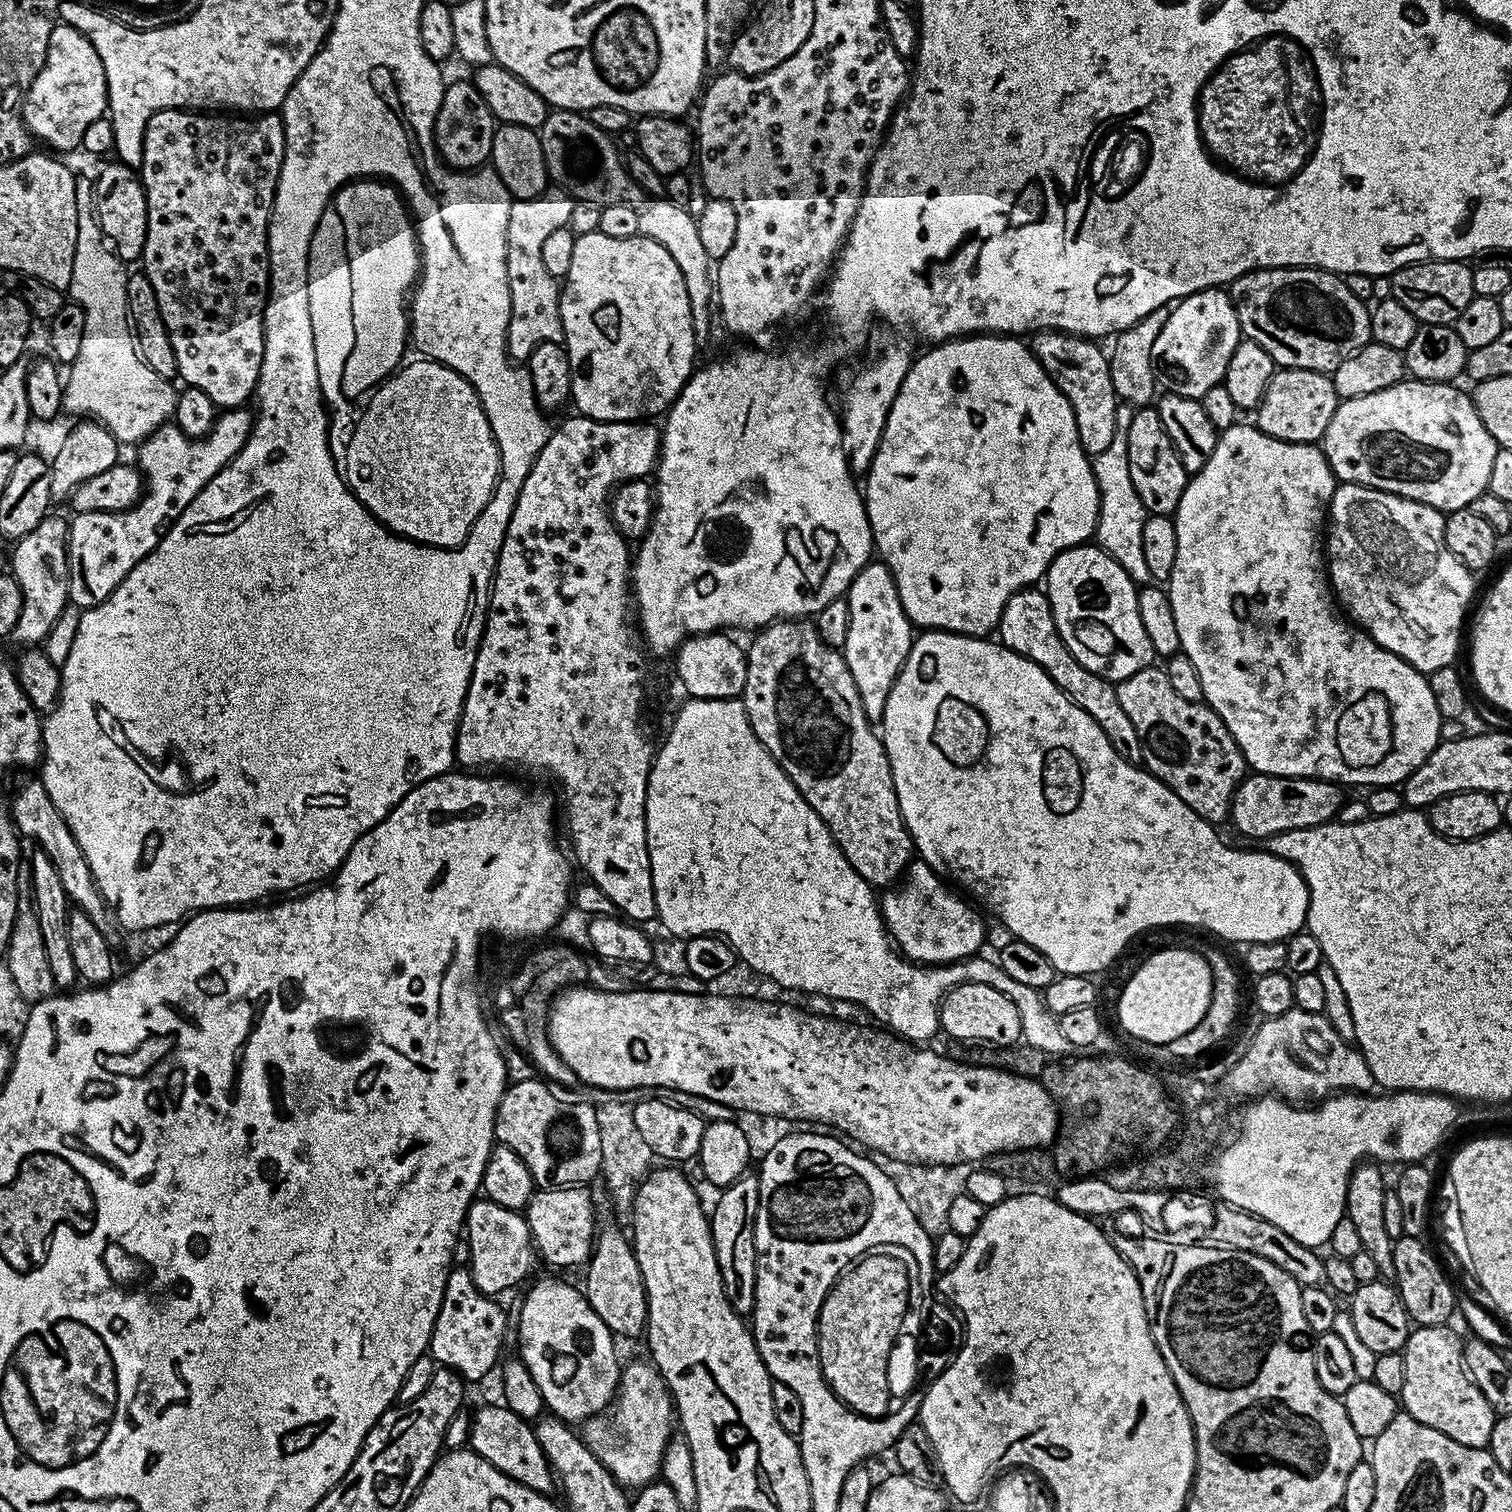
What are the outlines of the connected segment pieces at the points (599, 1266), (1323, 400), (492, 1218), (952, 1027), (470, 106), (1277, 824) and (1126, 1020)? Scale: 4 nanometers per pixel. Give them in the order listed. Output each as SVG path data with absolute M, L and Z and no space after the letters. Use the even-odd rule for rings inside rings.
M608 1224L597 1231L586 1271L588 1277L582 1283L582 1291L588 1297L594 1314L598 1314L598 1318L602 1318L617 1337L643 1337L648 1327L648 1299L636 1251L632 1249L632 1241L625 1229L623 1232L618 1225Z
M1280 368L1273 371L1264 396L1255 409L1254 424L1270 438L1291 444L1316 444L1323 441L1337 403L1338 397L1329 373L1305 368Z
M477 1198L473 1200L471 1206L468 1208L468 1216L464 1219L463 1231L466 1233L466 1244L468 1240L468 1252L472 1255L472 1264L470 1263L470 1271L474 1282L481 1286L488 1286L487 1284L516 1284L519 1280L524 1280L528 1276L528 1271L531 1270L535 1264L538 1264L538 1253L536 1245L532 1242L532 1232L528 1228L527 1219L517 1209L507 1208L506 1206L498 1206L494 1201L487 1198Z
M965 982L952 989L940 1001L940 1028L956 1040L981 1040L984 1044L1012 1044L1021 1039L1020 1018L1014 1002L999 992L997 985L985 982Z
M467 79L456 80L444 89L442 106L436 115L434 147L439 159L453 170L476 170L492 154L492 133L498 127L482 94Z
M1265 772L1245 775L1232 796L1230 824L1244 836L1267 838L1299 828L1335 821L1346 799L1345 789L1331 780L1307 776L1268 776Z
M1164 948L1125 982L1120 992L1120 1024L1136 1040L1166 1046L1202 1022L1211 993L1212 975L1199 951Z

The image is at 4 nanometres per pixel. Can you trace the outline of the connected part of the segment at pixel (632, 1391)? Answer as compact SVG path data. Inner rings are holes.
M651 1363L623 1365L620 1373L620 1386L616 1390L614 1403L610 1412L613 1416L604 1414L599 1417L600 1423L600 1448L598 1444L598 1455L600 1461L610 1470L610 1474L619 1484L628 1490L639 1490L645 1484L651 1484L661 1475L661 1464L663 1454L668 1443L674 1436L674 1405L672 1393L668 1391L667 1384L660 1377L659 1372Z

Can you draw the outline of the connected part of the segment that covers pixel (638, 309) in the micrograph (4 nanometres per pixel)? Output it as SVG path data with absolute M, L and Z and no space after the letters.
M591 232L577 236L574 242L574 254L570 258L568 275L563 277L560 290L560 321L564 327L562 344L567 349L569 366L572 368L571 403L576 403L575 411L581 416L588 416L592 420L631 420L643 421L645 418L656 418L667 413L676 396L684 389L684 384L691 378L694 371L692 359L696 356L698 341L692 325L690 298L687 297L686 282L682 272L671 258L669 250L639 234L630 238L610 238L601 232Z

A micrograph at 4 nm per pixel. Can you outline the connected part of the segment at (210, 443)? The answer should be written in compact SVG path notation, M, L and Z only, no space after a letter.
M241 406L221 411L219 415L215 417L215 423L209 430L208 435L200 439L192 439L189 437L175 422L167 422L160 425L159 428L154 429L152 433L145 437L138 448L138 450L140 450L140 464L138 463L138 468L142 473L143 483L146 485L143 489L140 501L124 512L77 512L71 517L70 527L68 529L68 599L71 603L75 604L76 607L81 610L98 606L119 586L119 584L121 584L121 582L123 582L126 578L126 574L130 574L130 570L134 570L134 566L138 566L138 562L142 562L142 558L146 558L158 545L160 545L160 539L164 537L164 533L167 532L168 529L175 524L178 517L192 505L196 495L198 495L198 493L200 493L241 450L243 450L244 443L248 440L248 435L252 432L252 425L254 423L253 413L248 413L248 410L247 407Z

